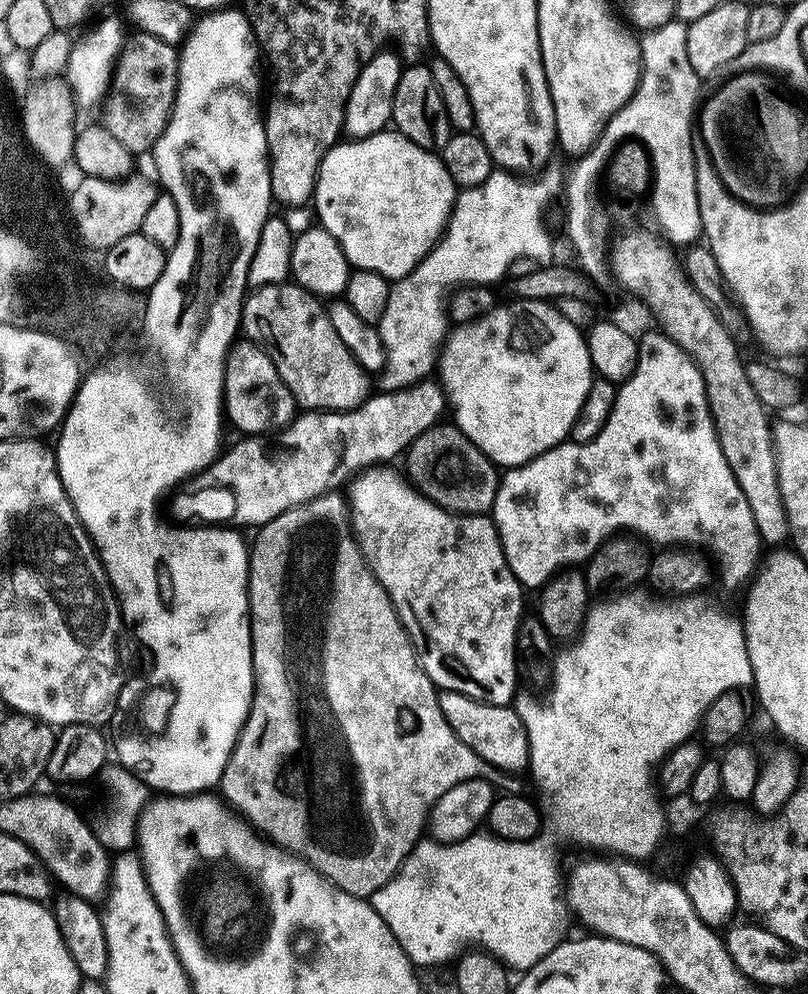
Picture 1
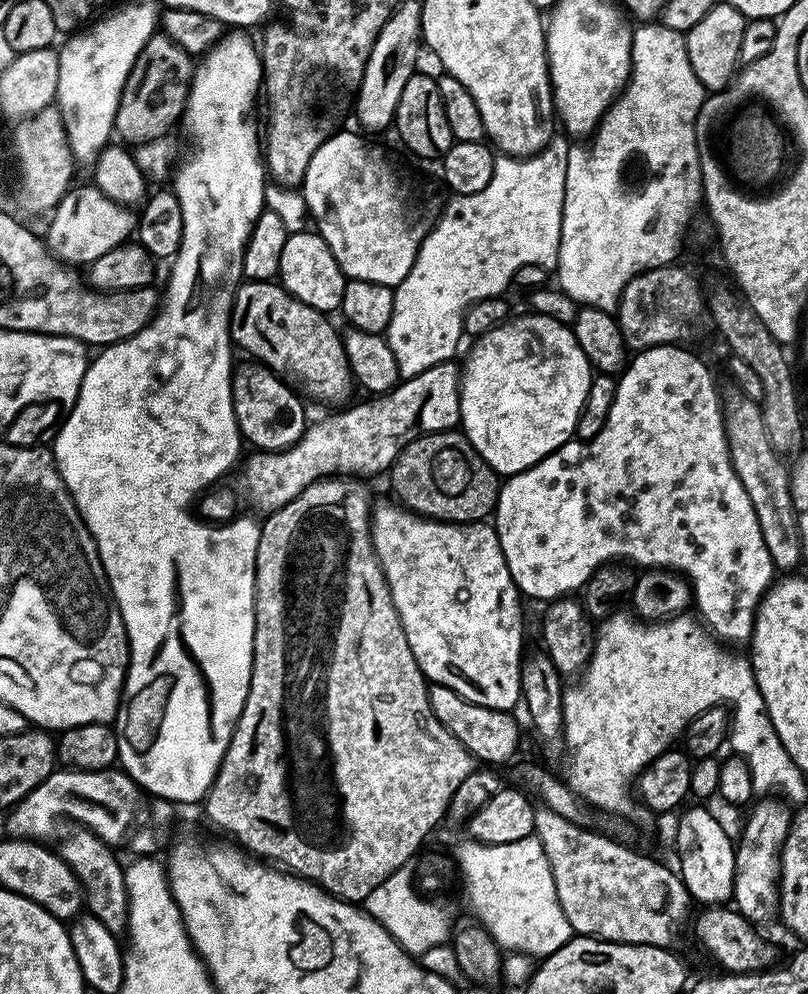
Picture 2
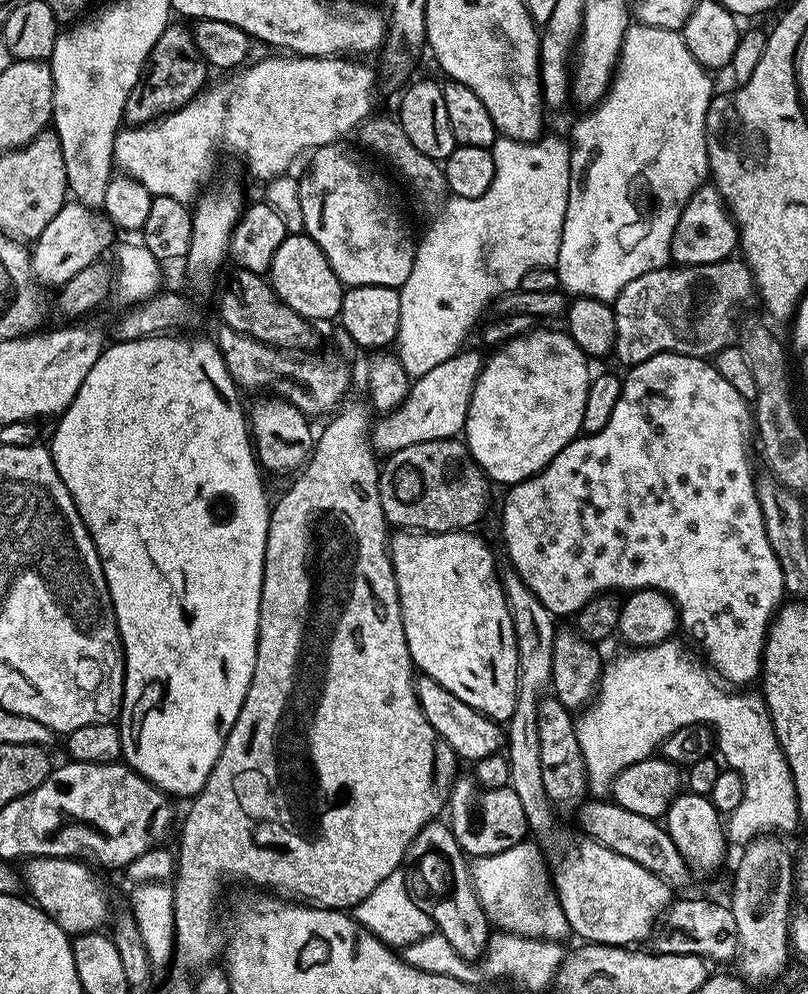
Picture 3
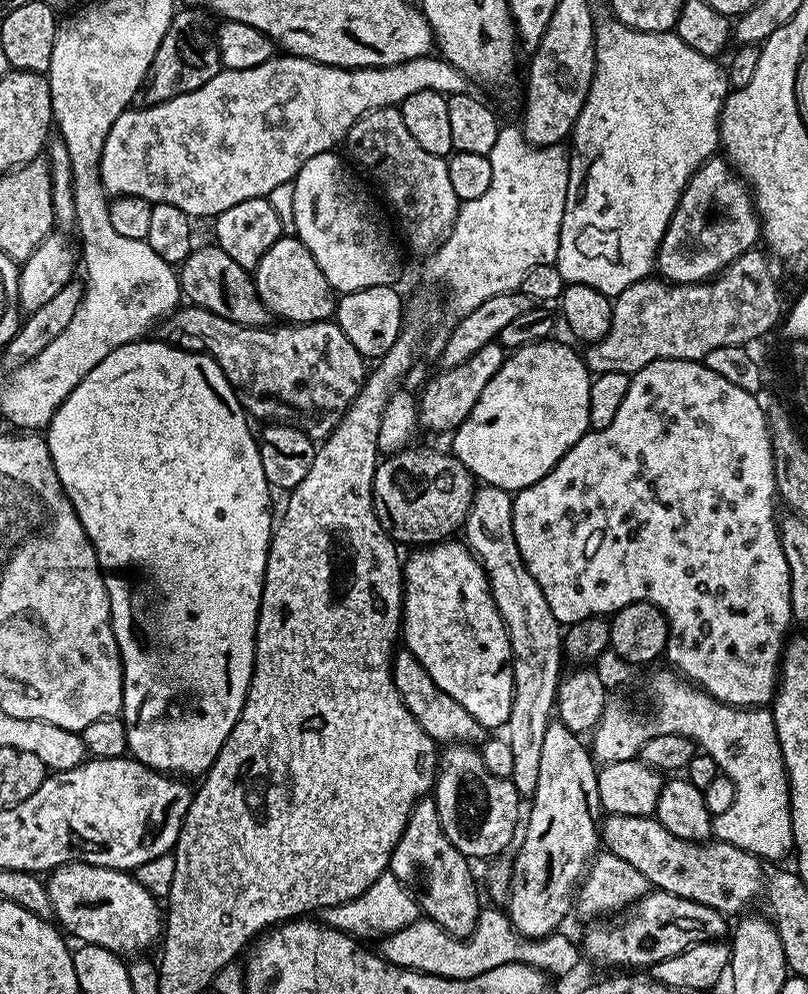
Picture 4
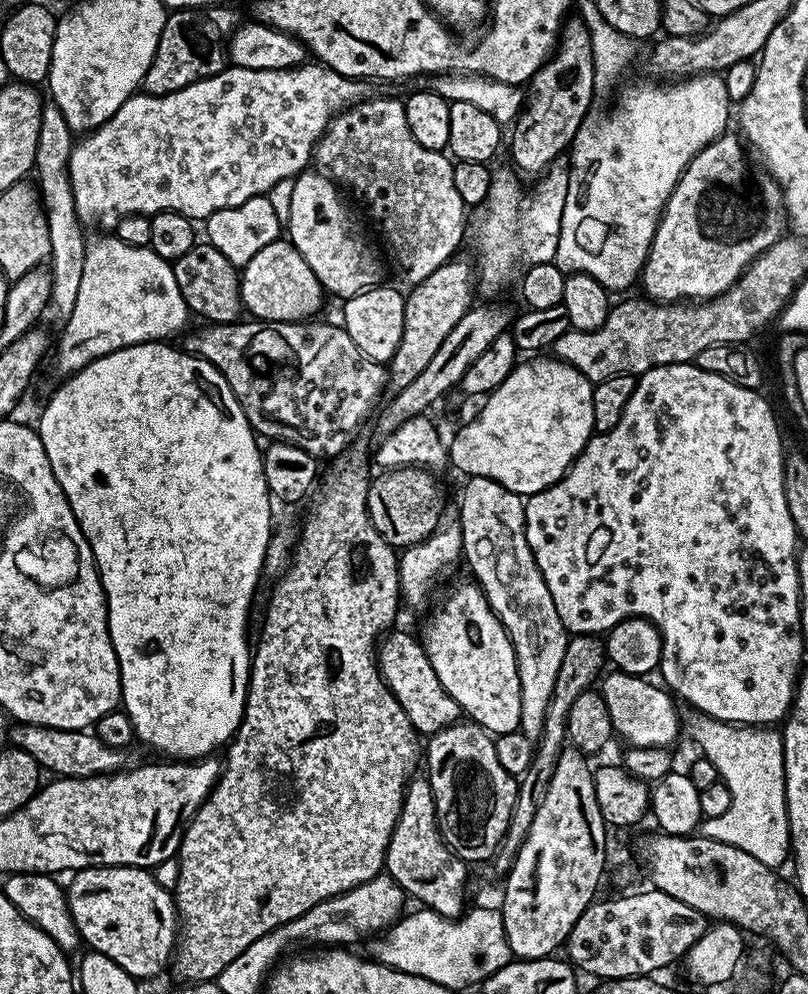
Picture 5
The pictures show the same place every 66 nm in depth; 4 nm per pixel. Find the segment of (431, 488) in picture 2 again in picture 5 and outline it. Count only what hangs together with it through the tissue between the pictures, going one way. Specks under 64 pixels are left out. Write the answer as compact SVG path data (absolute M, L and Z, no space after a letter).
M393 468L379 474L381 476L377 480L375 477L368 486L368 517L374 530L378 530L378 534L382 534L382 538L386 538L386 542L397 550L412 548L421 544L428 536L433 536L446 516L444 496L440 493L439 482L436 481L439 479L426 468Z

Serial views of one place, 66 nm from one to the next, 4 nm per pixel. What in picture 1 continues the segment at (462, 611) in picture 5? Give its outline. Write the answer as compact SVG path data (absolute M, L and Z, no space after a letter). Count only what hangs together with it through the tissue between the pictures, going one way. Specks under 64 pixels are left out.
M373 466L359 473L347 489L352 526L368 569L386 590L398 618L412 639L420 665L437 689L457 692L484 704L511 705L518 685L516 632L526 612L526 592L506 562L496 521L488 514L461 516L447 512L430 503L412 488L401 473L400 476L392 466Z

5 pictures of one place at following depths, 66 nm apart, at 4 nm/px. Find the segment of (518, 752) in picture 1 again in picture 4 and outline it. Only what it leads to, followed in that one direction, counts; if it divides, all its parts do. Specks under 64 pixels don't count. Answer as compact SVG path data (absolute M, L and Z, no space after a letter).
M397 651L394 656L396 689L406 710L410 710L410 714L414 714L418 726L422 726L422 730L426 730L426 734L430 734L430 738L440 746L475 745L477 742L483 741L486 730L480 725L478 718L474 718L474 714L470 714L470 710L466 710L466 706L462 706L462 702L450 698L450 694L446 694L446 690L439 688L434 682L434 678L430 678L430 674L426 674L422 662L418 662L418 658L414 658L412 652L400 651Z

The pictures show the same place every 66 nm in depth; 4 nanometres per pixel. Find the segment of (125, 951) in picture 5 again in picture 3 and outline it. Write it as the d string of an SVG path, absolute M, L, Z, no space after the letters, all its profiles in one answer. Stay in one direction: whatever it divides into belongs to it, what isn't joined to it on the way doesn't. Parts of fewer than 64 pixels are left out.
M39 856L23 861L22 884L36 907L51 918L63 932L79 934L103 929L108 920L108 892L100 880L76 858L66 856Z

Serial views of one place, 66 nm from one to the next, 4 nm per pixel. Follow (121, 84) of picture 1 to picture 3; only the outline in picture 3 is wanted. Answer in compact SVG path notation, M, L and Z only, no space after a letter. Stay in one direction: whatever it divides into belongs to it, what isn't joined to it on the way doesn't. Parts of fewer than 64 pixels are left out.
M180 22L169 23L162 38L154 42L154 50L150 50L142 66L142 74L134 90L130 90L130 98L126 98L123 119L125 125L148 124L162 116L169 116L171 112L186 106L195 96L200 95L202 89L209 83L210 65L198 50L196 39L192 37L187 27L184 29L182 25L176 23Z

